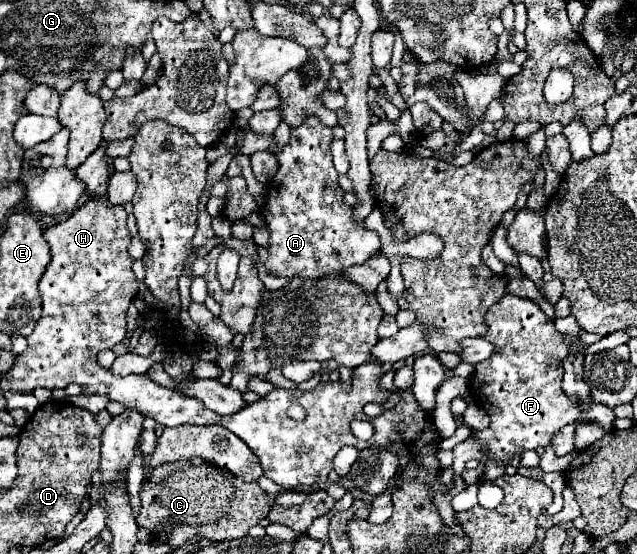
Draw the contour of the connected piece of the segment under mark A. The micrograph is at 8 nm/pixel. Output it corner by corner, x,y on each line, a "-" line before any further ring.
305,118
301,126
291,128
289,142
277,152
279,170
269,184
267,204
263,206
263,216
267,222
269,238
269,260
265,262
267,270
279,276
299,276
299,278
323,278
343,268
363,264
373,254
379,252
379,236
373,230
367,230
361,222
353,220
353,208
343,202
343,190
337,186
337,172
331,160
331,128
321,124
319,118

